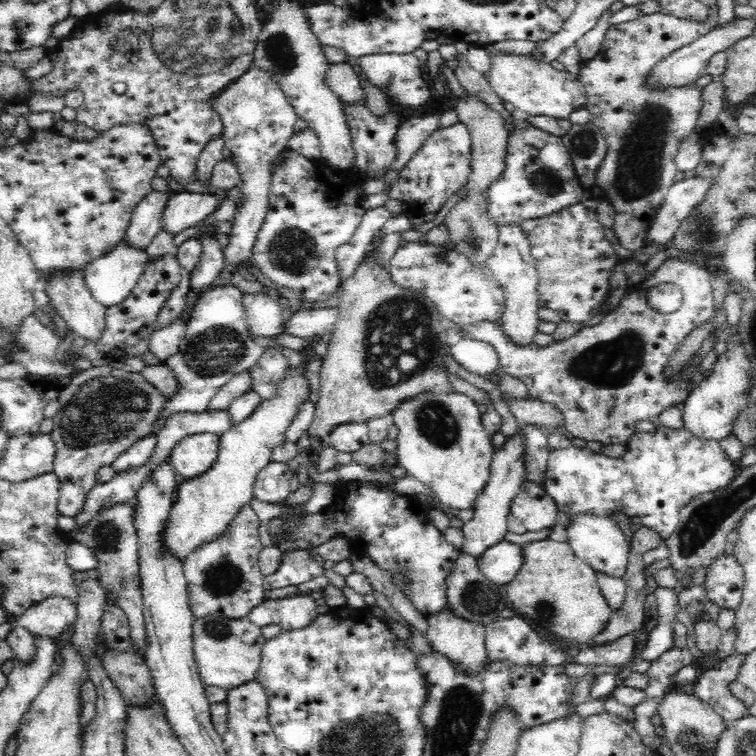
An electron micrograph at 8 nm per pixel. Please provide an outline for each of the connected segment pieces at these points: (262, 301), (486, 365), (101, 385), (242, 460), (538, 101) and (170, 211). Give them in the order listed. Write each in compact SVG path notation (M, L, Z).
M262 292L246 293L243 305L251 336L274 337L284 331L282 308L274 298Z
M466 337L452 346L451 355L462 368L474 374L491 374L499 365L498 353L490 343Z
M110 365L91 366L80 370L69 384L64 386L57 398L60 403L56 416L53 416L53 429L50 435L56 445L53 470L60 479L58 511L60 516L76 517L83 512L88 494L98 483L96 473L102 466L111 465L121 452L130 448L138 440L152 432L154 422L168 404L168 397L154 388L142 373L126 372Z
M290 367L287 375L277 384L277 395L263 400L240 424L235 424L220 437L219 451L210 470L177 486L170 516L162 530L162 543L171 556L186 560L186 556L202 544L223 536L224 530L253 498L253 488L258 473L272 461L272 450L285 441L284 434L298 406L308 399L310 382L304 370Z
M503 53L492 56L492 67L483 75L496 95L506 103L513 104L516 109L526 112L532 116L549 116L550 118L568 118L570 113L578 107L587 107L587 95L585 87L580 80L574 78L570 72L556 70L554 66L545 61L534 61L530 56L516 56Z
M178 189L172 193L165 204L161 230L170 234L178 234L190 226L202 222L218 209L220 203L226 198L227 190L217 190L215 193L195 193Z

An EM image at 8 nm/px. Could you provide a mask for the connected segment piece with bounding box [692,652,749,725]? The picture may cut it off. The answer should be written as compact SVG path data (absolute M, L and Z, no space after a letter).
M734 652L716 666L699 673L692 686L693 695L712 706L728 725L749 714L746 705L732 694L732 687L728 687L736 682L744 659L744 655Z

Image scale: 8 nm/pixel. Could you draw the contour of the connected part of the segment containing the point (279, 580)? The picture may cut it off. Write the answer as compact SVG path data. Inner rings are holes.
M288 550L280 557L280 568L272 576L264 576L265 590L297 586L322 576L323 566L314 559L313 550Z

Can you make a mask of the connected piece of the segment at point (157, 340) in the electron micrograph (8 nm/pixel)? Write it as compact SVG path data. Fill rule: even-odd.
M178 318L172 324L166 324L149 336L149 352L152 353L159 362L166 362L170 356L174 356L179 350L179 346L185 337L187 321Z

